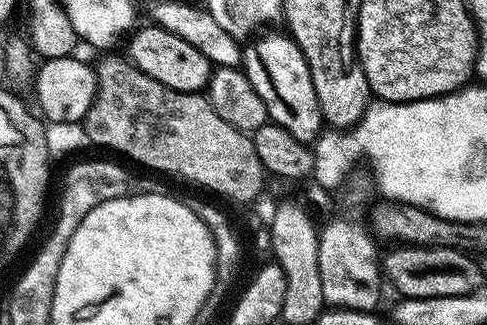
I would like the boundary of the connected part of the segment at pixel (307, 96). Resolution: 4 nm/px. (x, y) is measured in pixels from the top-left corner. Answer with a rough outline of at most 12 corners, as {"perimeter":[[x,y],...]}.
{"perimeter":[[293,37],[244,45],[268,119],[313,142],[323,131],[309,63]]}

